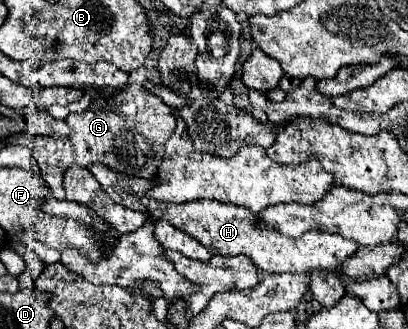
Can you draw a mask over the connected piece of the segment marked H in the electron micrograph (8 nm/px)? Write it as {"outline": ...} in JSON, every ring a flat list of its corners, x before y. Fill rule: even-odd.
{"outline":[[201,199,201,201,185,203,185,205,167,205,165,219,177,229,187,231,211,253,215,255,217,253,219,255,243,253,255,263,255,267,267,273,307,273,313,269,335,273,359,249,359,245,351,243,351,239,343,239,333,233,307,231,303,237,291,239,271,229,259,229,255,225,255,215,251,211,243,207,233,207,233,205,219,203,219,201,211,201,211,199]]}

